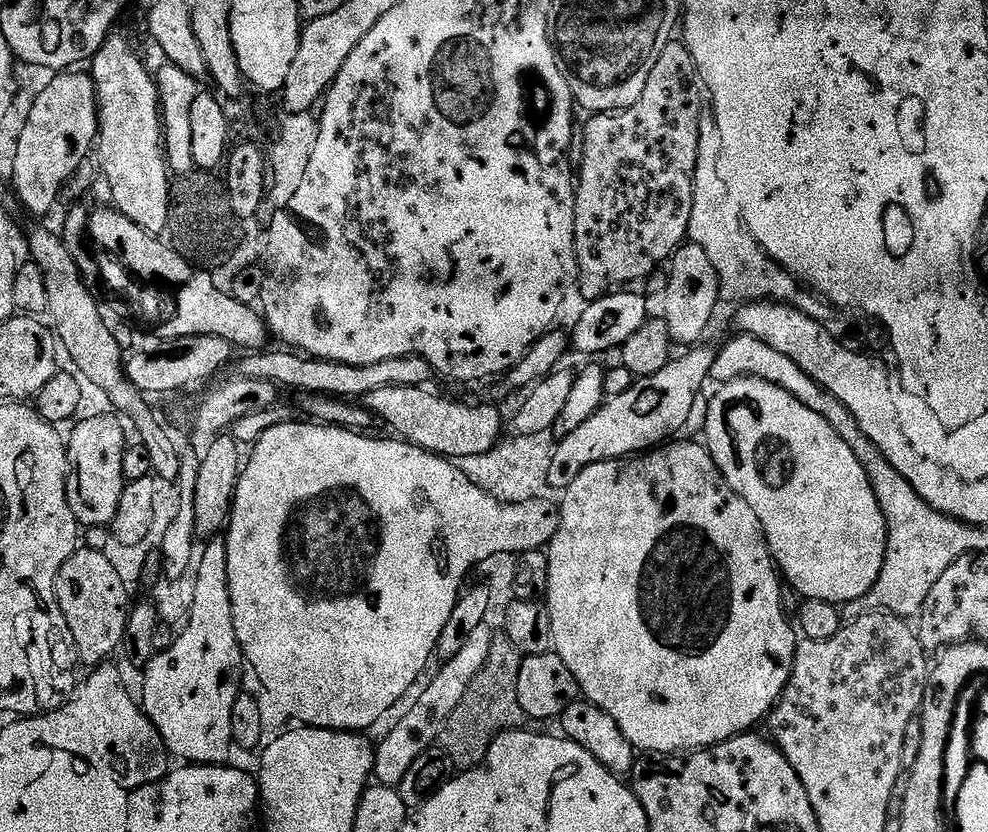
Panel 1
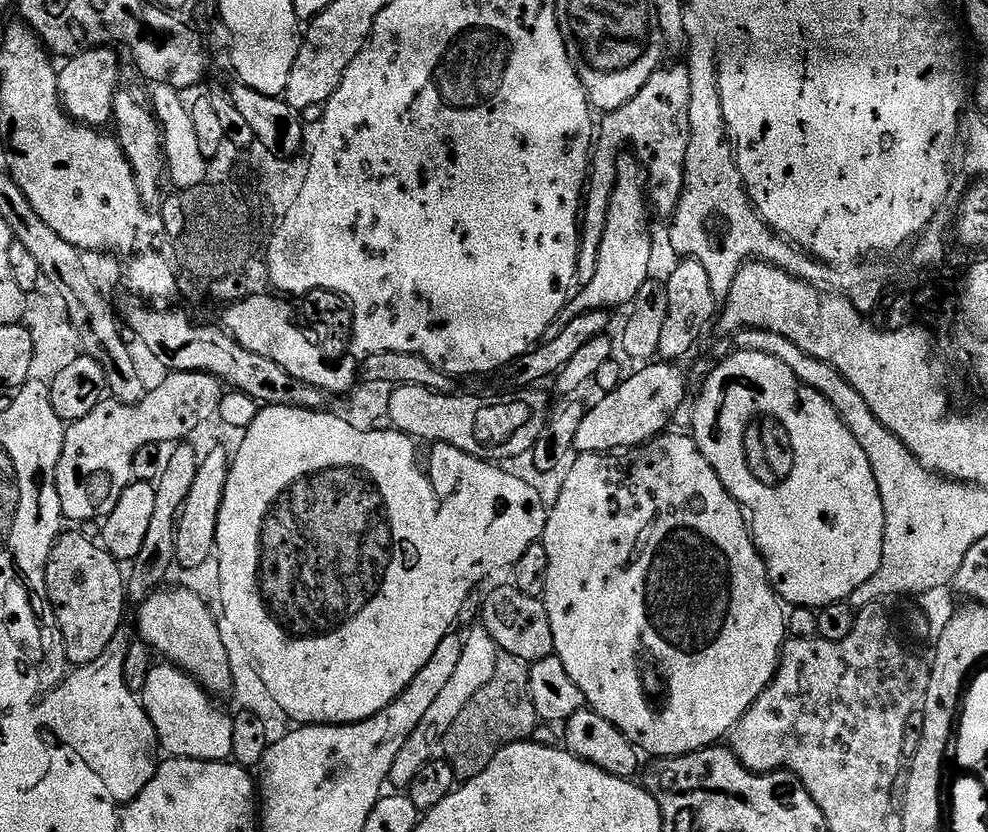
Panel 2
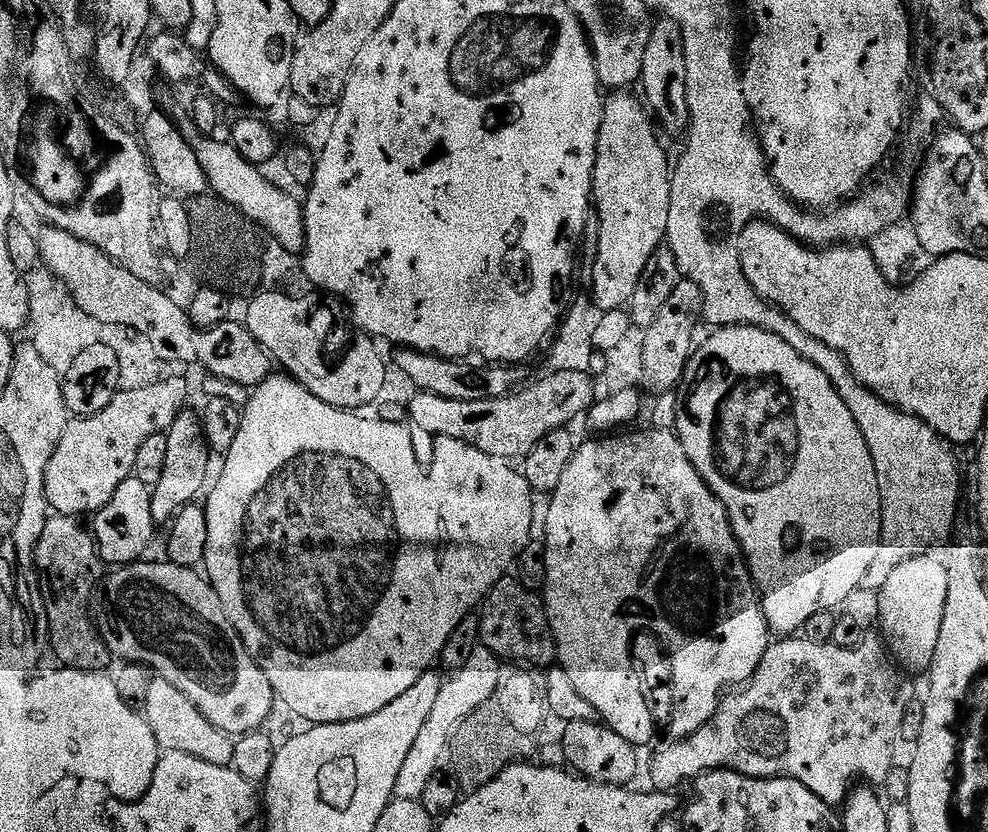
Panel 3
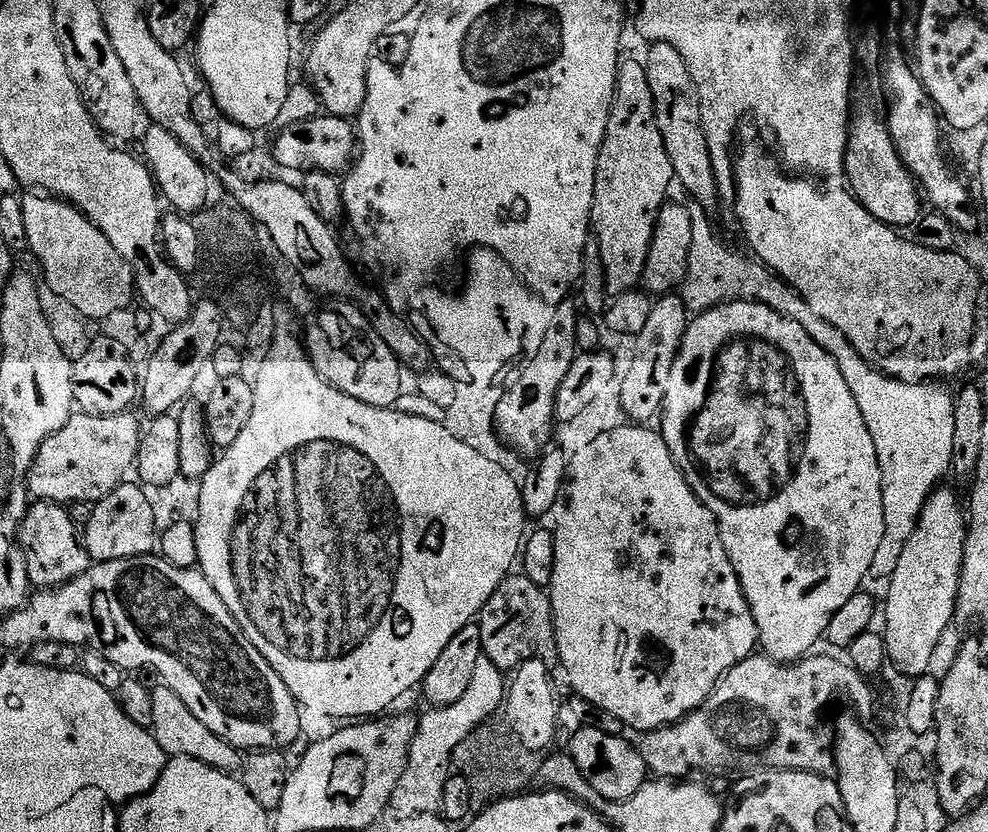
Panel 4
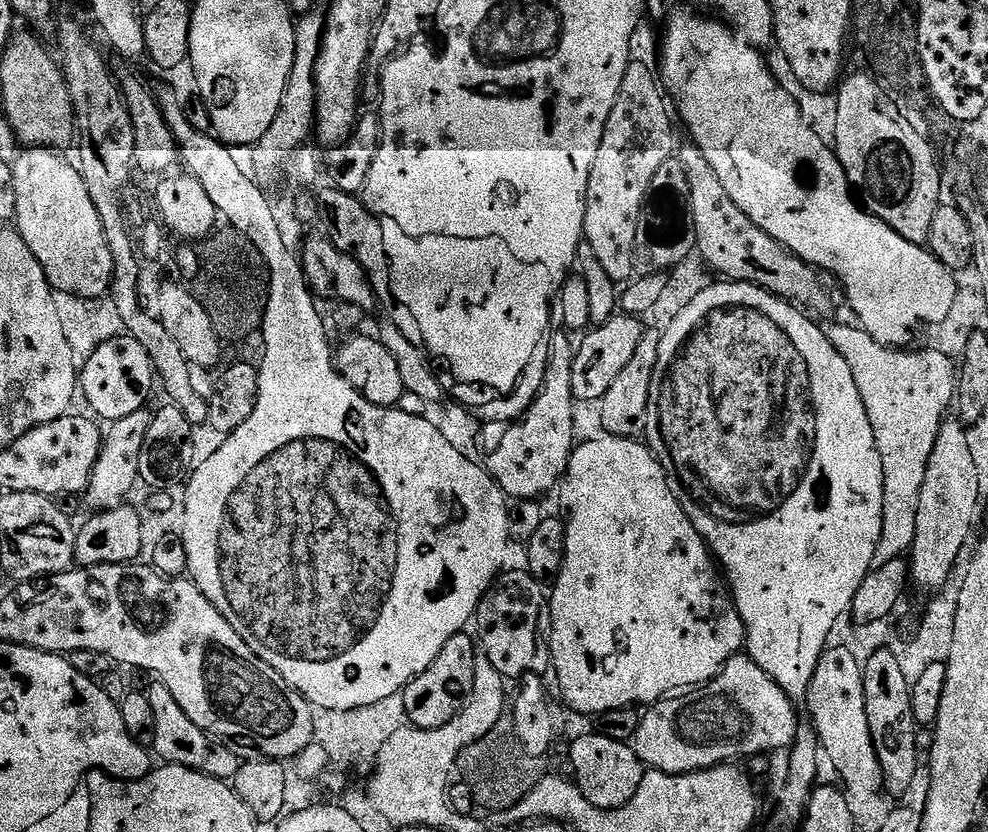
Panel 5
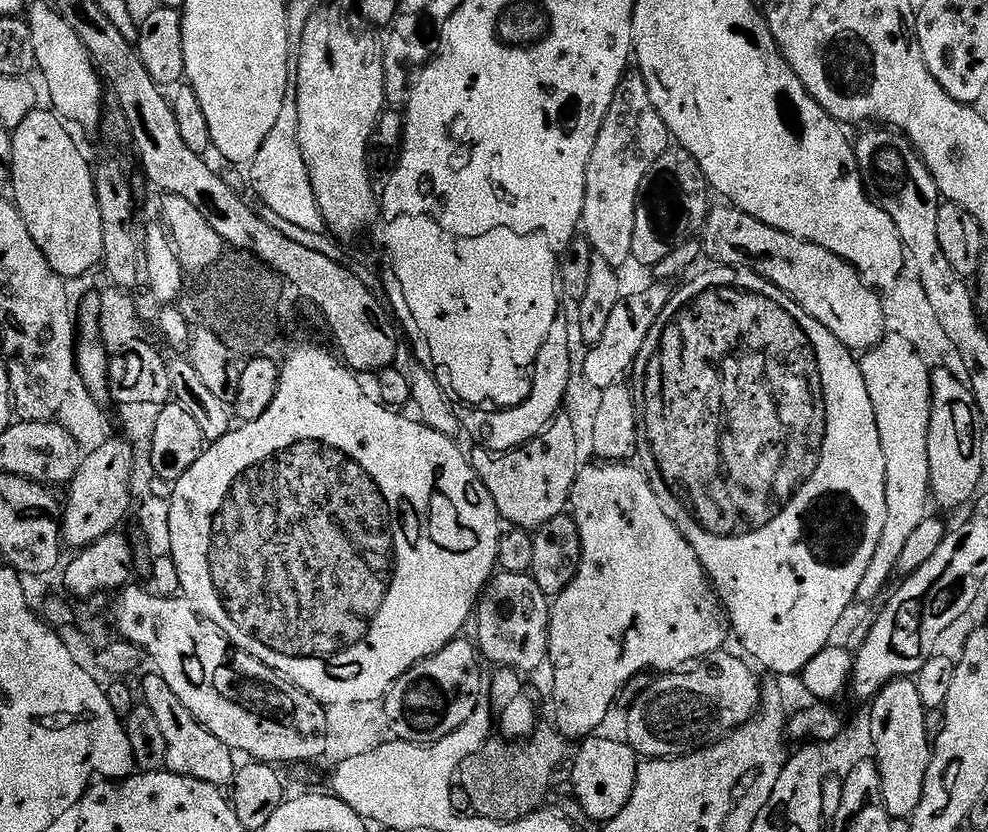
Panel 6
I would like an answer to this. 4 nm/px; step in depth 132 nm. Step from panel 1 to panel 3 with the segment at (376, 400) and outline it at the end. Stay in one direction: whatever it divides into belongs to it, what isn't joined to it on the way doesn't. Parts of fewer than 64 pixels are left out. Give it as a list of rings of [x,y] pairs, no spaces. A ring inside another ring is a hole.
[[[587,372],[560,373],[549,377],[536,378],[529,388],[521,387],[497,400],[484,401],[448,401],[435,396],[434,393],[416,394],[412,405],[407,405],[406,412],[424,432],[429,432],[432,438],[449,436],[472,444],[482,454],[490,454],[505,462],[515,461],[528,455],[530,450],[546,434],[559,428],[568,428],[571,420],[585,415],[597,399],[596,385]]]

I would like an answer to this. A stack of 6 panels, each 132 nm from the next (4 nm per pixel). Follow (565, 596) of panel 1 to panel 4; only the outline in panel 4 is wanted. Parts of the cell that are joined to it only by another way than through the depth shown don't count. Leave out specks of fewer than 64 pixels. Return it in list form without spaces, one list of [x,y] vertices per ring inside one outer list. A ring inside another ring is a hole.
[[[623,426],[594,438],[588,446],[571,454],[568,475],[558,494],[554,509],[554,574],[552,575],[552,621],[556,627],[556,654],[559,667],[564,667],[572,692],[591,704],[597,713],[614,714],[625,729],[632,728],[639,734],[656,732],[689,716],[695,708],[701,708],[706,698],[716,689],[716,683],[738,662],[753,655],[758,648],[754,614],[748,605],[746,594],[740,585],[738,574],[722,546],[718,522],[714,514],[690,490],[682,470],[674,462],[664,437],[652,426]]]

